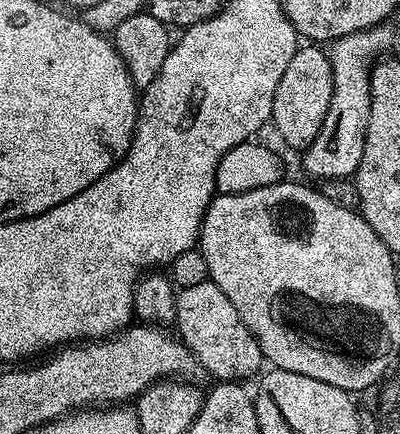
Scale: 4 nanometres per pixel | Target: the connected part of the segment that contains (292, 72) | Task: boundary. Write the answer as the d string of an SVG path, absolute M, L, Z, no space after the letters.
M317 45L302 46L285 69L273 99L271 123L291 147L306 150L315 141L331 106L333 71L330 56Z

